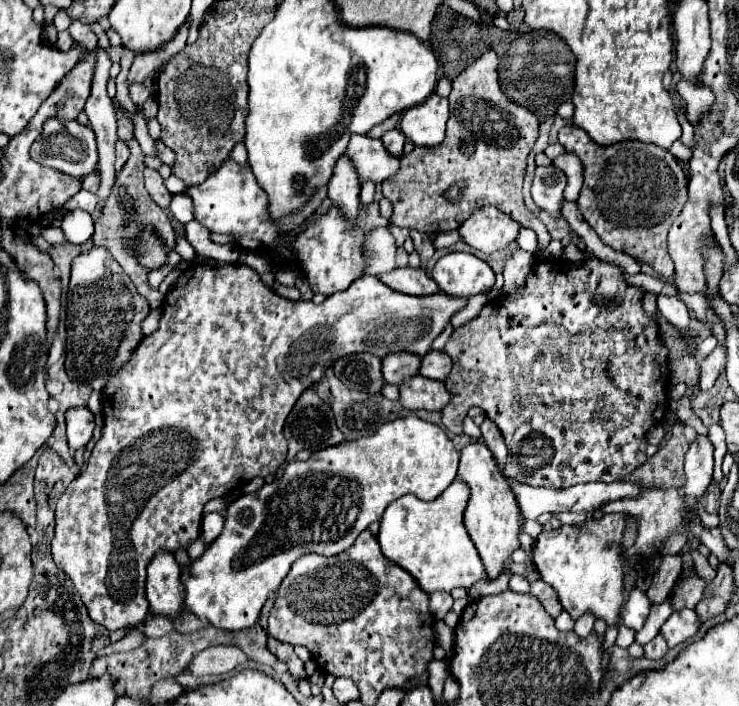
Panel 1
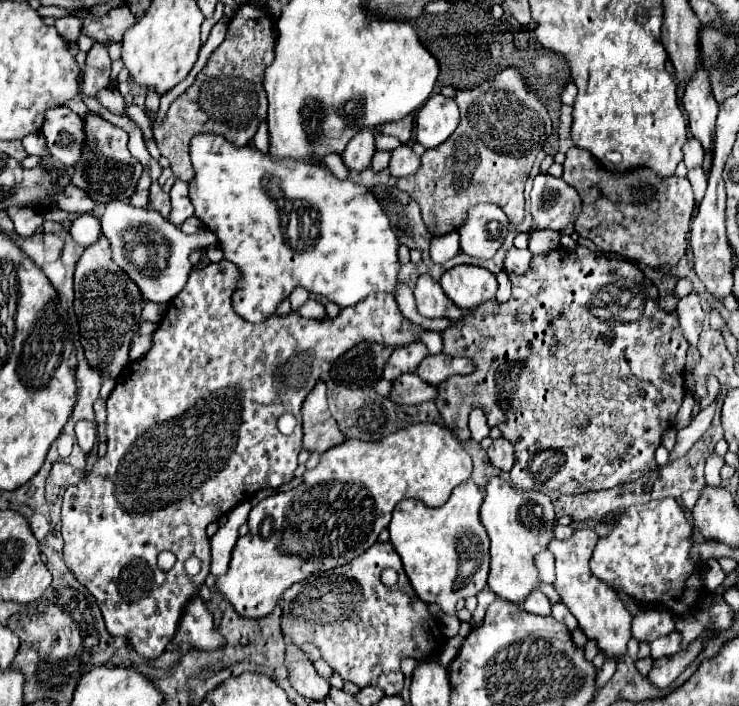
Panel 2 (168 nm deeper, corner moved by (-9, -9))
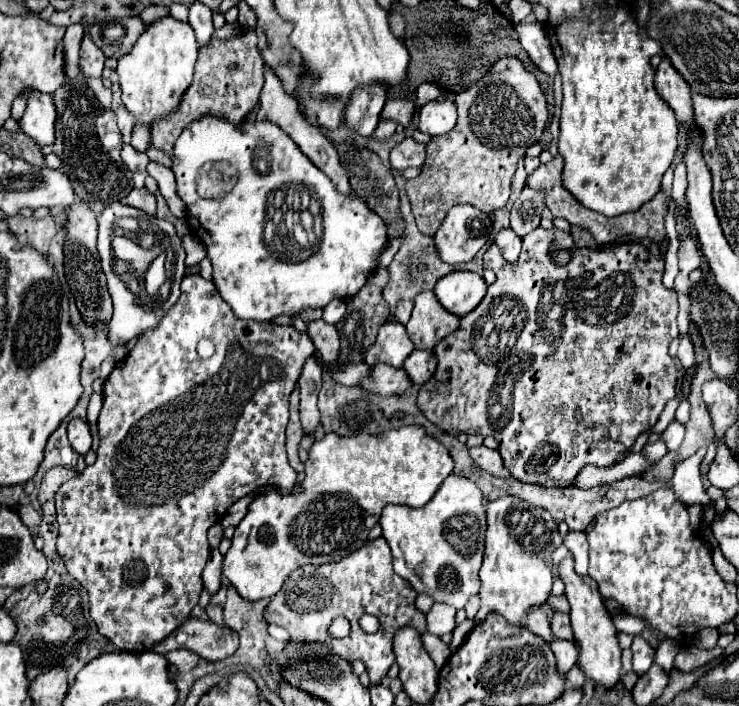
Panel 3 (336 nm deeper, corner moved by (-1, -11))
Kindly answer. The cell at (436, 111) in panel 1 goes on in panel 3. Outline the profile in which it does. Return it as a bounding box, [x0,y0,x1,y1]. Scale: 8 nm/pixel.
[419,96,457,136]

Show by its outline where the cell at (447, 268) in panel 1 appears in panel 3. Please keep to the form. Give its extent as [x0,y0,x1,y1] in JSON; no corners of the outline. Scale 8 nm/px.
[435,272,487,316]

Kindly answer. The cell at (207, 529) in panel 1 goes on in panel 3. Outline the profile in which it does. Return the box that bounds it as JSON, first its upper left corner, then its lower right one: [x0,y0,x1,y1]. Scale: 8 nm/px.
[203,548,223,594]

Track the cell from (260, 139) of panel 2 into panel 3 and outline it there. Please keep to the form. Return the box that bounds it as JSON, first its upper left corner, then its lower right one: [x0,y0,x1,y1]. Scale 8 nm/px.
[255,70,351,194]

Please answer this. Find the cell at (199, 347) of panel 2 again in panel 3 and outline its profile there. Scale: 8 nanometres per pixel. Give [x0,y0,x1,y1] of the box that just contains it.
[55,274,315,652]

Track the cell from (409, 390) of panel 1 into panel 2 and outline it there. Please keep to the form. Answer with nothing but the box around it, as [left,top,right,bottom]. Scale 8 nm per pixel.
[387,372,435,404]

